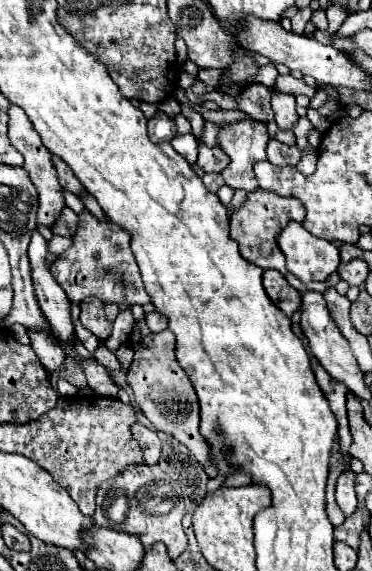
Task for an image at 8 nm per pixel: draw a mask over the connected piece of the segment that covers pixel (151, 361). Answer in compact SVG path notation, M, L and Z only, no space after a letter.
M136 322L130 334L130 346L134 350L134 362L126 374L126 382L134 390L136 402L142 410L142 414L152 422L152 426L160 432L166 432L174 436L178 442L182 442L190 454L202 464L206 474L210 478L216 478L218 472L208 464L208 442L204 436L200 436L200 410L198 410L198 400L196 392L186 376L186 372L180 368L176 356L174 356L174 334L164 330L164 332L150 332L146 322Z

